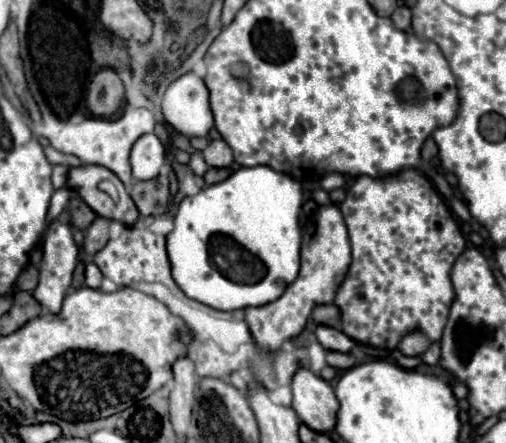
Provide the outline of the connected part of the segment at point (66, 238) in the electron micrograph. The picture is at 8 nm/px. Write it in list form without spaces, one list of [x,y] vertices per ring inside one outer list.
[[[53,222],[45,234],[45,244],[43,244],[43,260],[41,260],[41,268],[39,268],[39,284],[37,288],[31,292],[35,296],[35,300],[39,300],[39,304],[43,304],[43,308],[51,314],[59,314],[63,298],[67,288],[71,286],[71,276],[73,270],[77,266],[77,244],[71,236],[71,226],[69,224],[61,224],[61,222]]]

